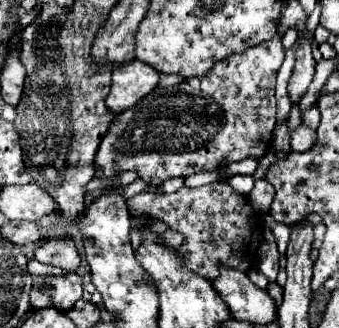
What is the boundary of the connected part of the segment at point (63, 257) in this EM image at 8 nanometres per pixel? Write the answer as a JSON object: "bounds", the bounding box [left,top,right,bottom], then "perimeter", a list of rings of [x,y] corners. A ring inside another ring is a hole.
{"bounds":[36,239,80,271],"perimeter":[[[48,239],[36,247],[36,259],[40,263],[48,263],[60,267],[62,271],[76,271],[80,265],[78,249],[70,239]]]}

